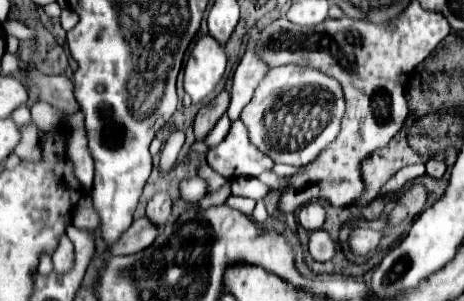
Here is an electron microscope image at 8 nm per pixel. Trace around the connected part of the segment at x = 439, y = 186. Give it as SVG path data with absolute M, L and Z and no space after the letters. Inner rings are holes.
M422 175L422 177L416 179L416 183L422 183L422 185L426 185L426 187L430 189L428 203L432 205L436 199L442 197L442 193L444 193L444 189L446 189L446 185L448 185L448 179L430 179L428 175Z

